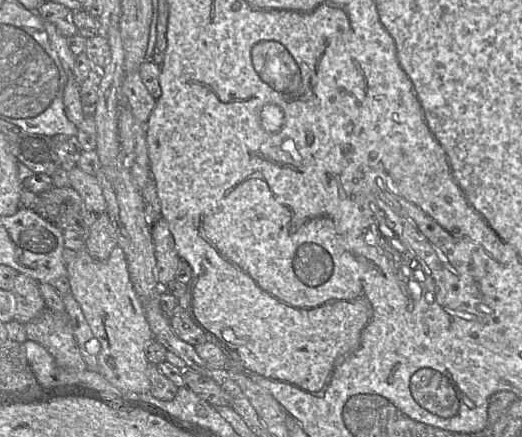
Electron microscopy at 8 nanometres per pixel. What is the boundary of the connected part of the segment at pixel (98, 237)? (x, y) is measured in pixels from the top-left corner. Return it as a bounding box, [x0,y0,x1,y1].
[86,214,117,261]

